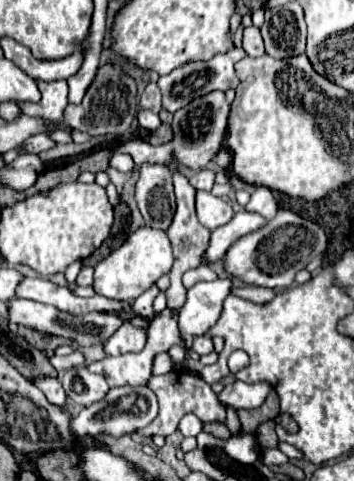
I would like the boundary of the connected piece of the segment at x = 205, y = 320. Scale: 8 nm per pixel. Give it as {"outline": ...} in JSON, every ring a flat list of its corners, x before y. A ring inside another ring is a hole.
{"outline":[[216,279,212,283,196,283,188,289,186,303,178,315,180,337,184,341,186,353,192,349,194,337,206,335,210,327,218,321,224,299,230,295,230,279]]}

